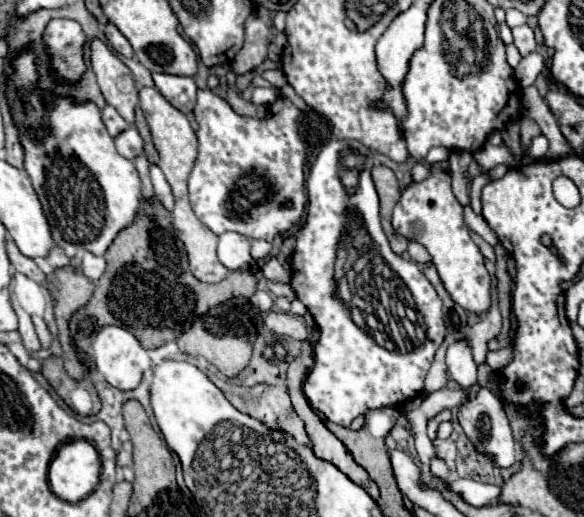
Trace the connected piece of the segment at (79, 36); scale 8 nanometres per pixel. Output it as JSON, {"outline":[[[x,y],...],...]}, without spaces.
{"outline":[[[51,19],[43,37],[57,75],[67,81],[77,81],[85,71],[83,43],[87,37],[81,25],[73,19]]]}

